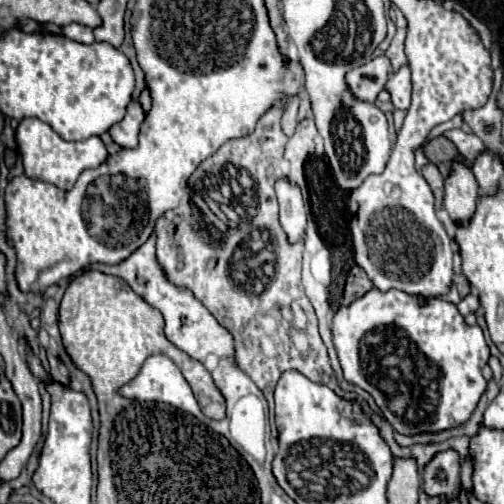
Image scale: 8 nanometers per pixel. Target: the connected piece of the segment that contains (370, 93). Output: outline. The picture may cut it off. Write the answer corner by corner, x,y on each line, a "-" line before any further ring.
378,56
376,60
370,60
360,68
350,70
346,74
346,84
352,96
362,102
374,102
388,80
388,70
390,60
386,56

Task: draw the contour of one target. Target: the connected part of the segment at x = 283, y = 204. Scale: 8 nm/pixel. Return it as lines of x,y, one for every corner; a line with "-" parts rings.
286,178
276,182
276,196
280,202
280,224
290,242
298,242
306,230
306,210
300,188

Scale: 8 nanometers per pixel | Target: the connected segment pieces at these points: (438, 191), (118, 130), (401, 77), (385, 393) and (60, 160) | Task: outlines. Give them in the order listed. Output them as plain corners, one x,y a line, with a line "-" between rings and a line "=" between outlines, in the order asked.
426,164
420,174
428,182
428,186
432,188
434,198
436,198
436,210
438,210
442,206
442,194
444,194
444,178
442,178
442,174
438,172
438,168
434,164
=
132,100
126,108
126,116
114,124
114,128
110,128
110,136
116,144
120,144
122,148
134,148
138,144
138,132
140,132
140,126
144,122
146,114
140,106
140,102
=
400,66
394,76
390,76
388,84
386,84
388,92
392,94
392,104
394,108
406,110
410,106
410,92
412,92
412,82
410,82
410,68
=
372,288
366,292
366,296
360,296
350,306
340,306
336,310
332,340
344,370
344,378
366,390
376,400
378,408
394,430
402,434
438,432
466,422
486,390
482,368
488,364
490,350
482,328
468,326
456,306
440,296
422,300
420,296
412,296
402,290
380,292
378,288
=
24,118
16,130
16,142
22,152
22,162
24,162
24,174
30,178
46,180
62,190
70,190
80,176
82,170
86,168
96,168
98,164
108,160
108,150
100,136
92,136
84,142
66,142
62,140
46,122
38,118

